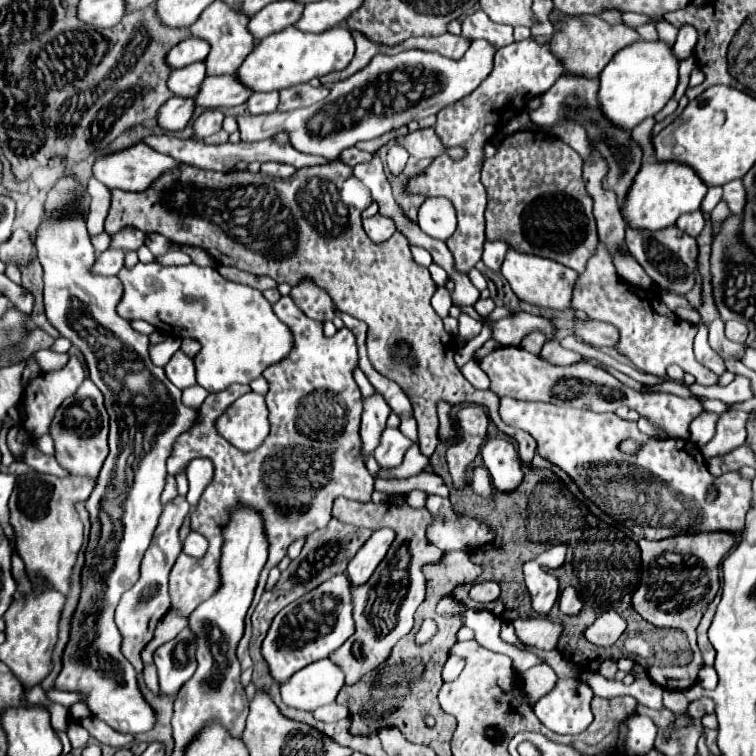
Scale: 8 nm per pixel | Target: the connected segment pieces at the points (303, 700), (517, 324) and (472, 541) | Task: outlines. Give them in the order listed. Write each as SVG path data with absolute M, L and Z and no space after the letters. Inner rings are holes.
M321 659L297 671L281 685L281 699L287 707L315 711L335 701L343 687L343 671L329 659Z
M523 311L511 313L509 317L499 319L493 325L493 337L505 347L509 347L509 345L519 347L523 337L527 337L533 331L543 333L547 339L553 339L555 333L557 333L555 325L549 319L543 319L543 317L537 317L537 315L529 315L529 313L523 313Z
M427 495L425 507L437 515L445 515L445 523L437 521L427 529L429 542L439 547L441 551L451 549L475 549L493 539L493 531L485 527L475 518L460 517L451 507L450 499L439 499L435 495Z

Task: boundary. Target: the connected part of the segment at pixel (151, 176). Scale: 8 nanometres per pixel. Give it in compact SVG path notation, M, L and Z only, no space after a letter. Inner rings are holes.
M145 143L133 145L131 149L107 155L107 157L99 157L93 165L93 175L97 181L101 181L103 185L107 185L109 189L123 189L123 191L145 191L151 187L151 183L161 177L163 173L181 167L179 161L175 161L173 157L167 157L163 153L157 153L155 149L151 149Z

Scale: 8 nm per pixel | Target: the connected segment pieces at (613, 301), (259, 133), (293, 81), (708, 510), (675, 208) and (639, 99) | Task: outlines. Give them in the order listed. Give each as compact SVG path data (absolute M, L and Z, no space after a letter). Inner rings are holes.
M603 245L597 247L595 257L591 257L591 261L587 263L587 271L579 275L579 285L573 297L573 309L585 311L591 319L615 325L621 333L617 349L645 373L661 377L665 375L665 369L669 365L679 365L683 371L691 373L701 385L717 383L717 375L707 367L699 365L699 361L693 355L693 337L697 333L697 325L681 321L659 301L659 297L655 297L655 293L641 291L629 285L625 279L621 279Z
M409 49L397 55L375 55L367 67L353 73L349 79L325 83L325 87L331 89L329 95L307 109L237 117L241 141L263 141L279 129L287 129L287 133L291 133L291 145L297 151L335 159L341 151L359 141L375 139L413 119L439 113L445 105L459 101L471 93L487 77L487 73L491 73L493 55L495 51L471 49L459 61L423 49Z
M287 27L259 41L241 63L235 77L253 91L281 91L285 87L307 83L313 77L323 77L331 71L345 69L353 59L353 53L355 45L347 27L331 27L321 33L305 33L297 27Z
M501 397L499 399L499 415L505 423L519 427L527 431L535 441L537 441L537 453L545 457L549 463L557 465L563 469L571 481L579 485L583 495L591 499L597 507L601 507L605 513L619 517L627 515L623 507L627 507L631 499L631 519L617 519L621 521L627 529L633 531L637 537L645 539L665 539L673 535L683 535L683 533L701 533L701 531L731 531L737 535L737 543L741 539L741 529L745 521L745 513L749 509L749 499L751 499L751 483L739 472L729 472L721 477L713 477L707 469L707 463L699 451L699 447L693 441L685 439L651 439L643 433L637 431L637 425L631 421L625 421L617 417L615 413L591 413L585 409L573 409L573 407L557 407L551 403L527 403L527 401L515 401L511 397ZM625 439L637 441L641 447L635 455L627 455L619 449L619 445ZM715 483L719 489L719 497L713 503L705 501L707 487Z
M645 163L625 195L625 201L621 205L621 217L631 229L659 231L675 225L675 221L683 213L697 211L705 193L707 185L697 177L691 167L681 163Z
M637 41L621 49L599 75L597 101L605 119L617 129L631 131L643 119L659 113L673 97L677 87L677 57L663 41Z

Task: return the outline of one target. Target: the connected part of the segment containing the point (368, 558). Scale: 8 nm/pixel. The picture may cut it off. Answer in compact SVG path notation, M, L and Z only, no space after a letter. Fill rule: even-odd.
M377 529L373 535L365 541L365 545L357 551L357 555L347 565L347 575L353 587L359 587L369 581L381 559L385 557L395 533L391 529Z

